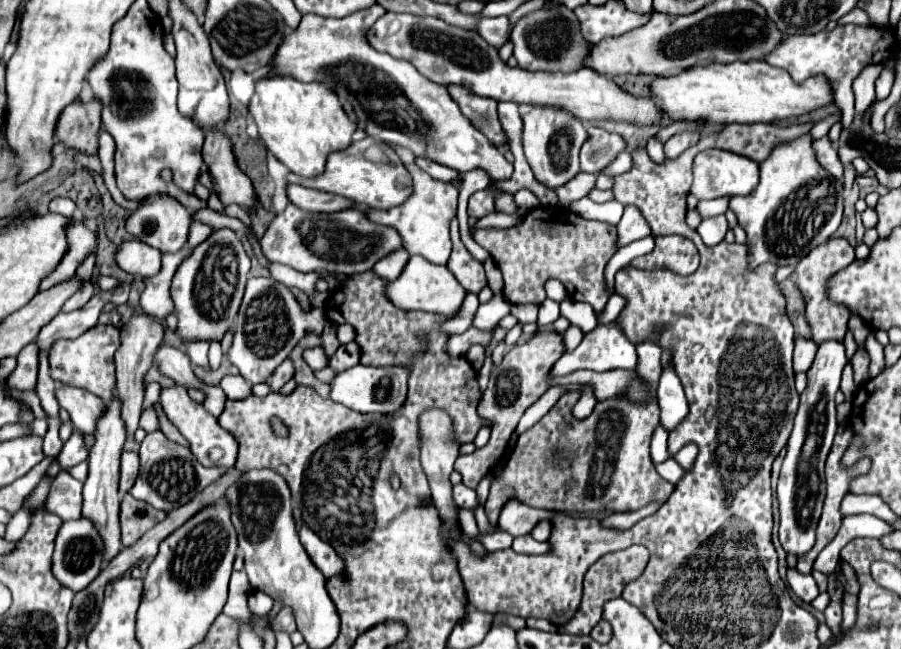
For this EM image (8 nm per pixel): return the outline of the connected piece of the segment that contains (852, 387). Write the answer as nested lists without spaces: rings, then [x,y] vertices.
[[[848,364],[846,368],[844,368],[844,374],[842,374],[842,384],[840,384],[840,390],[844,392],[844,396],[846,396],[846,400],[850,402],[852,398],[854,398],[854,394],[856,394],[856,384],[854,384],[854,380],[852,380],[852,366]]]

